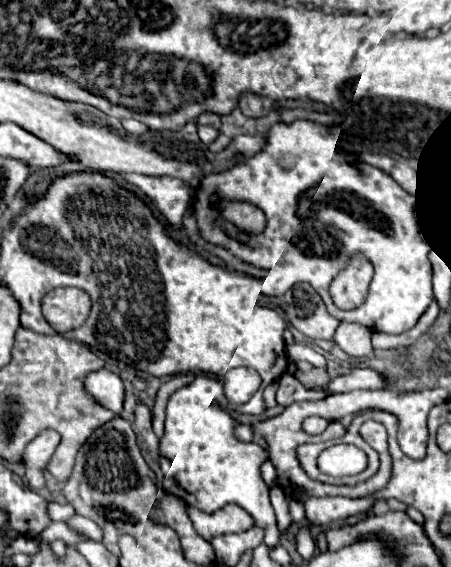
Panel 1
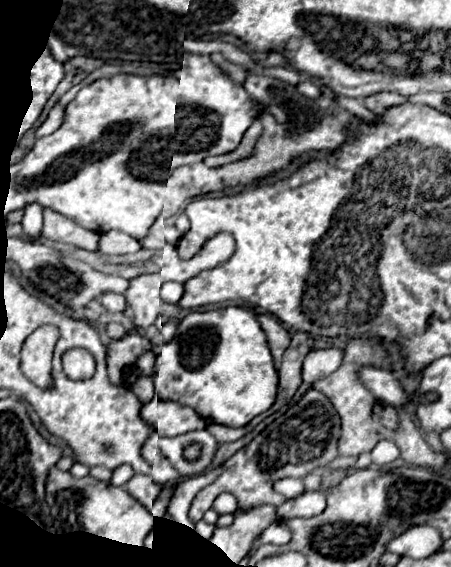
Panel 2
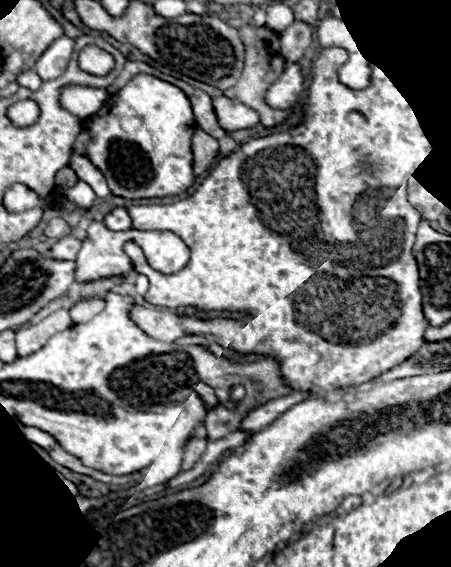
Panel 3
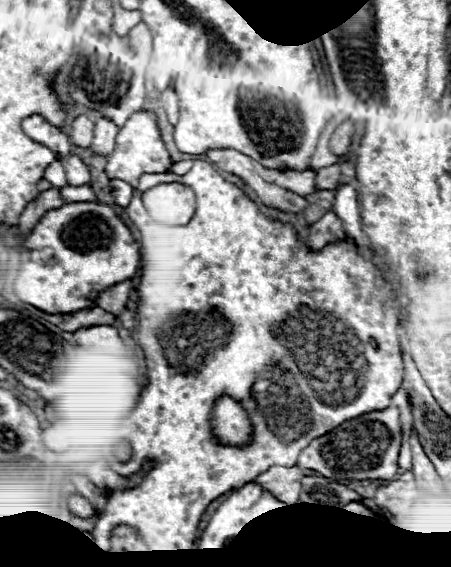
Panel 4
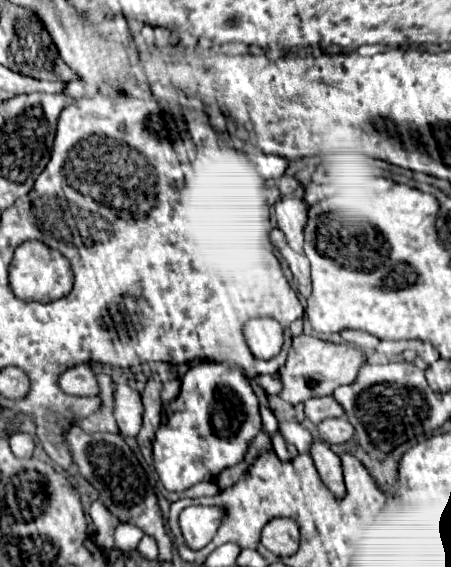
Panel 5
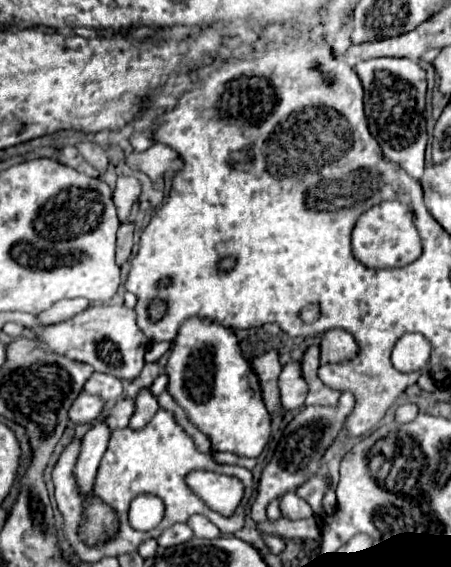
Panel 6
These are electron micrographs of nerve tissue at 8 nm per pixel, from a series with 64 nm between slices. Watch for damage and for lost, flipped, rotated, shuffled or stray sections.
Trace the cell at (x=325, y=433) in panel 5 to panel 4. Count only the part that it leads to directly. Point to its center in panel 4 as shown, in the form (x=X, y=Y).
(x=81, y=129)

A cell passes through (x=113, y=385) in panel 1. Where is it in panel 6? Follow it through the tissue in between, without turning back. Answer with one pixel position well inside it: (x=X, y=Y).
(x=293, y=390)

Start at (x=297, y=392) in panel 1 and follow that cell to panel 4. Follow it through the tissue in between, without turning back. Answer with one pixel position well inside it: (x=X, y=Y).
(x=122, y=193)

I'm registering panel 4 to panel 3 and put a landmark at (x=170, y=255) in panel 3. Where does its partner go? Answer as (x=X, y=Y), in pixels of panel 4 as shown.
(x=177, y=207)

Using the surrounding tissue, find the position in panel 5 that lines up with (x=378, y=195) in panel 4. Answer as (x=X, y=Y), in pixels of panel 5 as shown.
(x=273, y=130)

